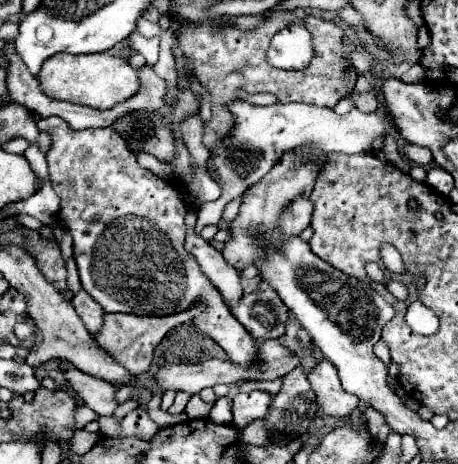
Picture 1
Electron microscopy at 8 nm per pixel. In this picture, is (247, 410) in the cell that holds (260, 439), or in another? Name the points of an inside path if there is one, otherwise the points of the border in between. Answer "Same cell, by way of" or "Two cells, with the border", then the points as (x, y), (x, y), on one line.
Two cells, with the border (239, 430), (242, 430), (248, 423), (251, 423), (253, 420), (263, 419)

